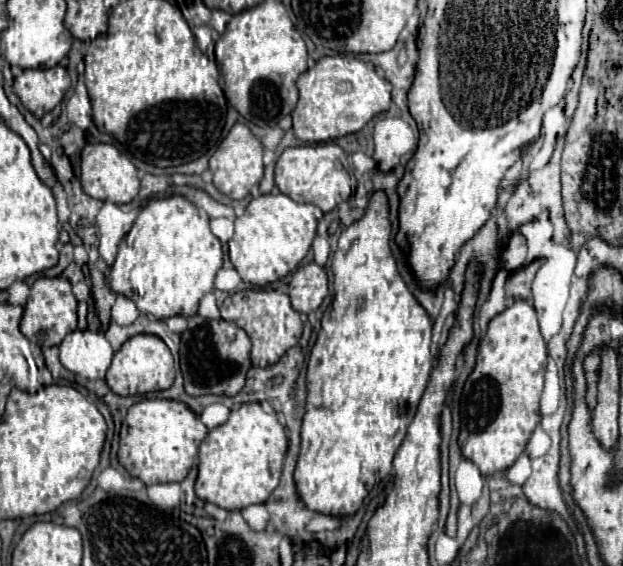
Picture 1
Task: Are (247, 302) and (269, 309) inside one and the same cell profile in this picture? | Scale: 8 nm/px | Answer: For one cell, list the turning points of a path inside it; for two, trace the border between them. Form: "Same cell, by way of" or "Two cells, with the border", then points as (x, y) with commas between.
Same cell, by way of (263, 295)

